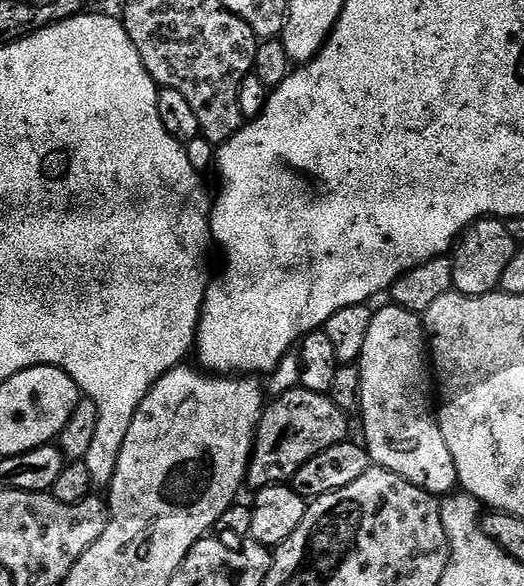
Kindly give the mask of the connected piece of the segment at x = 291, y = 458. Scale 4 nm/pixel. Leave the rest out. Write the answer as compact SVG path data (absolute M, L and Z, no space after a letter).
M296 388L279 396L279 401L274 401L265 406L262 411L262 422L258 424L258 436L254 439L254 454L250 456L250 469L246 472L246 485L251 490L257 491L269 485L280 485L293 482L296 471L312 459L312 455L320 455L328 447L347 440L351 436L351 418L340 407L336 407L334 400L324 393Z

